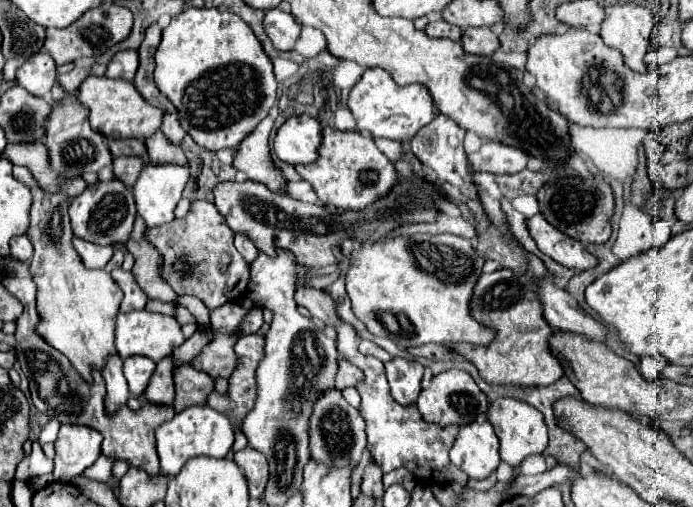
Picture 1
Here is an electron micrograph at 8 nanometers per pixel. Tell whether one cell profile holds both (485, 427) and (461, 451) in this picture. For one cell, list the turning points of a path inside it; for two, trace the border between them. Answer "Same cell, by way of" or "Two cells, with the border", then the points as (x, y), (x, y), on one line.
Same cell, by way of (482, 446)

